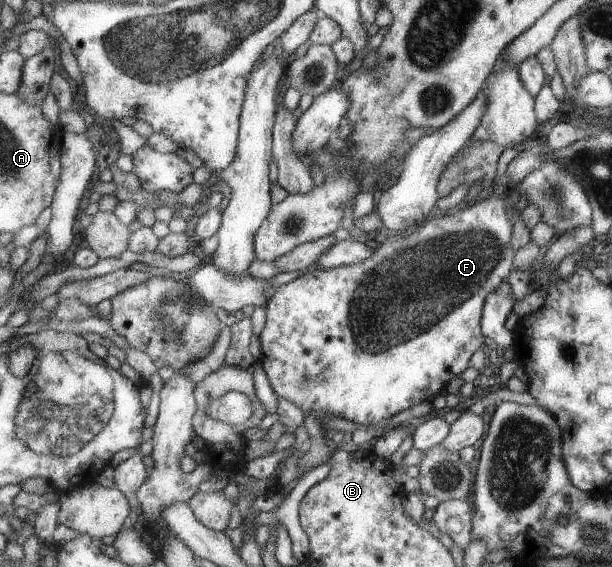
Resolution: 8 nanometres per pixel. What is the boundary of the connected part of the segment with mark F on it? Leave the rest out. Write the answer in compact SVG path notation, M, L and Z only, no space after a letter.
M495 192L482 202L470 203L464 200L454 210L436 214L418 227L413 227L406 234L390 234L383 245L375 246L375 253L359 265L346 265L331 269L310 268L296 280L282 285L265 306L265 325L258 337L261 344L261 366L266 371L269 381L280 397L297 404L306 415L315 413L321 424L326 416L338 416L359 425L370 425L384 418L396 416L398 412L412 408L422 402L430 402L442 394L458 374L470 367L470 360L480 344L488 344L482 328L483 311L490 294L509 280L514 270L516 254L512 252L512 220L508 218L506 204Z

